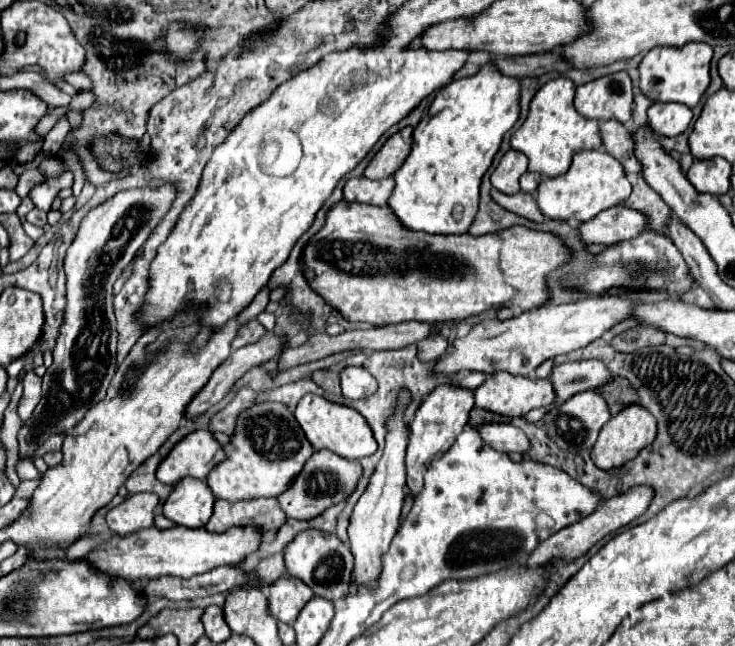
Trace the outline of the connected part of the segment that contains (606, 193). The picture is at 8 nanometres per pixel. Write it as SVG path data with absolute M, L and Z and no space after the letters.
M605 150L579 152L573 156L571 168L565 176L543 178L537 188L537 204L539 210L553 220L567 222L587 222L595 218L599 212L621 204L631 194L631 184L625 178L625 170L619 160L615 160Z

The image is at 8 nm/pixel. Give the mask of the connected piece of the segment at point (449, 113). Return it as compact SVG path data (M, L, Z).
M485 64L475 76L453 80L437 94L429 108L429 116L413 130L413 144L403 166L393 174L395 188L387 202L395 218L407 230L429 234L465 234L479 210L479 186L497 154L503 134L513 128L519 118L519 80L503 76L493 64Z

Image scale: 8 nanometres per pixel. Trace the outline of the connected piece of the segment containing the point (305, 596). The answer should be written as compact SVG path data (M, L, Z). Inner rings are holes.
M281 576L269 586L269 614L291 624L301 608L313 598L313 590L295 576Z

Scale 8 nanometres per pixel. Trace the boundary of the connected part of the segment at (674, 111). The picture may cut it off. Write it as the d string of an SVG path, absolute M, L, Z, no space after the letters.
M651 104L647 110L649 126L659 136L677 136L687 130L693 114L683 104Z

